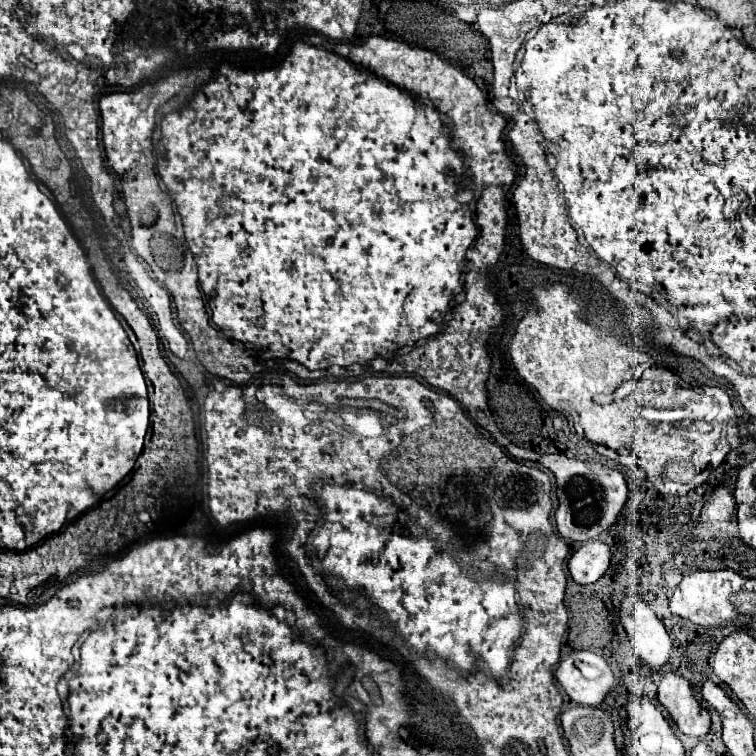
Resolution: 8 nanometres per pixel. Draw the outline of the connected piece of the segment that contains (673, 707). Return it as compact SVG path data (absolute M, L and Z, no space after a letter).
M662 674L662 682L658 684L658 700L668 710L678 730L686 736L704 738L710 732L708 710L694 698L688 680L680 674Z

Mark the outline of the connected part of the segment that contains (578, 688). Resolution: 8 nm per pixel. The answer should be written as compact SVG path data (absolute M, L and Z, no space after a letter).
M572 652L560 662L556 678L564 692L584 706L598 706L616 686L608 662L594 652Z

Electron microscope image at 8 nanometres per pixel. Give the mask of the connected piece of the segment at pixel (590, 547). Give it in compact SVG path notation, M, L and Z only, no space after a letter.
M588 542L568 560L568 570L576 584L594 584L608 566L610 550L604 542Z

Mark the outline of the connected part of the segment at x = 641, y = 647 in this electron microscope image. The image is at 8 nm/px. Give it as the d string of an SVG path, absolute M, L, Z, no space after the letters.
M632 594L622 600L620 620L628 632L628 638L632 640L634 648L646 664L668 662L672 640L662 620L642 598L642 594Z

